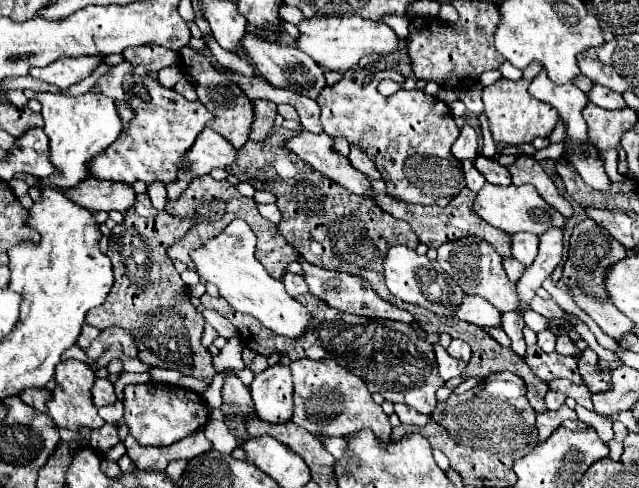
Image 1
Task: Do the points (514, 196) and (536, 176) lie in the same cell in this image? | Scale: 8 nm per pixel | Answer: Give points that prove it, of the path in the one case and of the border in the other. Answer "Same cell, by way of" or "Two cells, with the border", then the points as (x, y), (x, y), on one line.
Two cells, with the border (512, 184), (534, 185), (535, 189), (537, 189), (537, 191), (539, 192), (539, 195), (549, 205), (551, 205), (551, 207), (558, 209), (567, 219)

